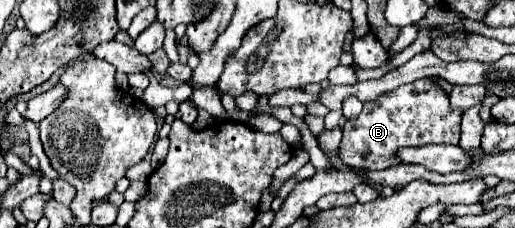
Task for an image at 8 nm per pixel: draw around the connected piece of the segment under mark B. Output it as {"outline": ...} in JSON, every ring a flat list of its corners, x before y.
{"outline":[[430,79,408,83,364,103,362,113,356,119,348,119,342,129,340,159,352,167,378,171,402,163,398,157,400,147,420,147,430,143,458,145,462,113,464,111,450,107,448,93,438,83,432,83]]}

